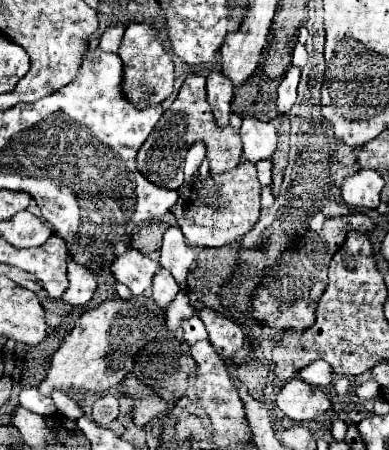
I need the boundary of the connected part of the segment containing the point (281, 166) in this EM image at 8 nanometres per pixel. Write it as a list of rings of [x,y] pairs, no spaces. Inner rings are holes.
[[[278,116],[278,118],[282,120],[282,126],[280,126],[280,130],[278,130],[278,134],[280,134],[280,144],[278,144],[278,150],[276,150],[274,156],[272,156],[272,164],[274,164],[272,194],[274,194],[274,196],[276,196],[278,190],[280,190],[282,174],[284,174],[284,170],[286,170],[286,166],[288,166],[288,134],[290,134],[290,130],[288,130],[288,122],[286,122],[286,116],[284,116],[284,118]]]

